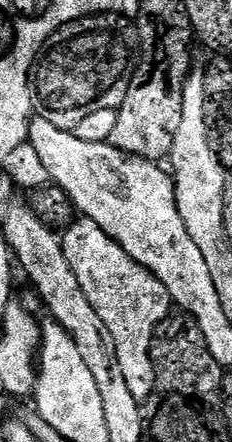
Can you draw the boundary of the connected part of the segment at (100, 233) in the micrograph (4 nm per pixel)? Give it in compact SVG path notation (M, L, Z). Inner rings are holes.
M73 219L63 229L62 243L66 262L70 262L70 270L74 270L82 294L90 298L90 306L98 310L98 318L106 322L106 330L110 330L110 338L114 338L118 366L122 366L130 394L134 394L136 400L147 402L156 385L156 372L152 369L152 335L174 308L166 286L158 282L153 272L134 263L130 254L110 239L98 222Z

